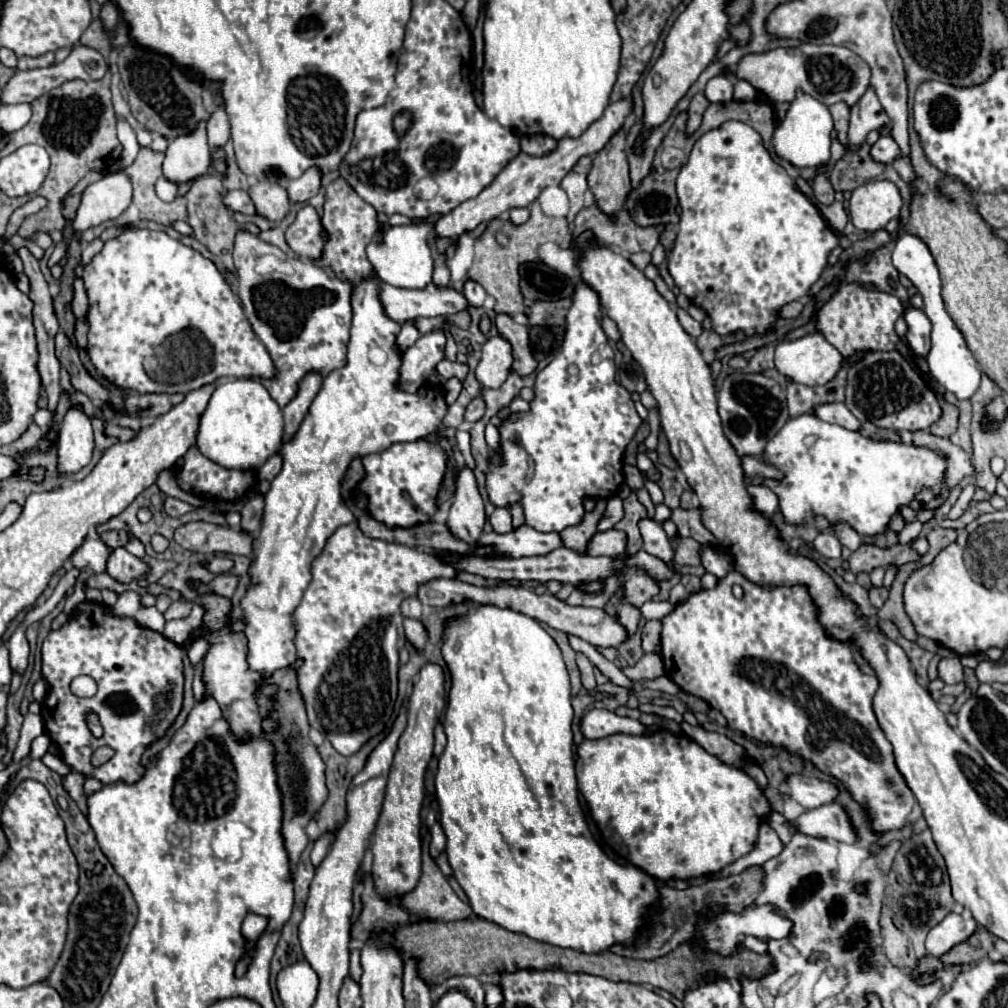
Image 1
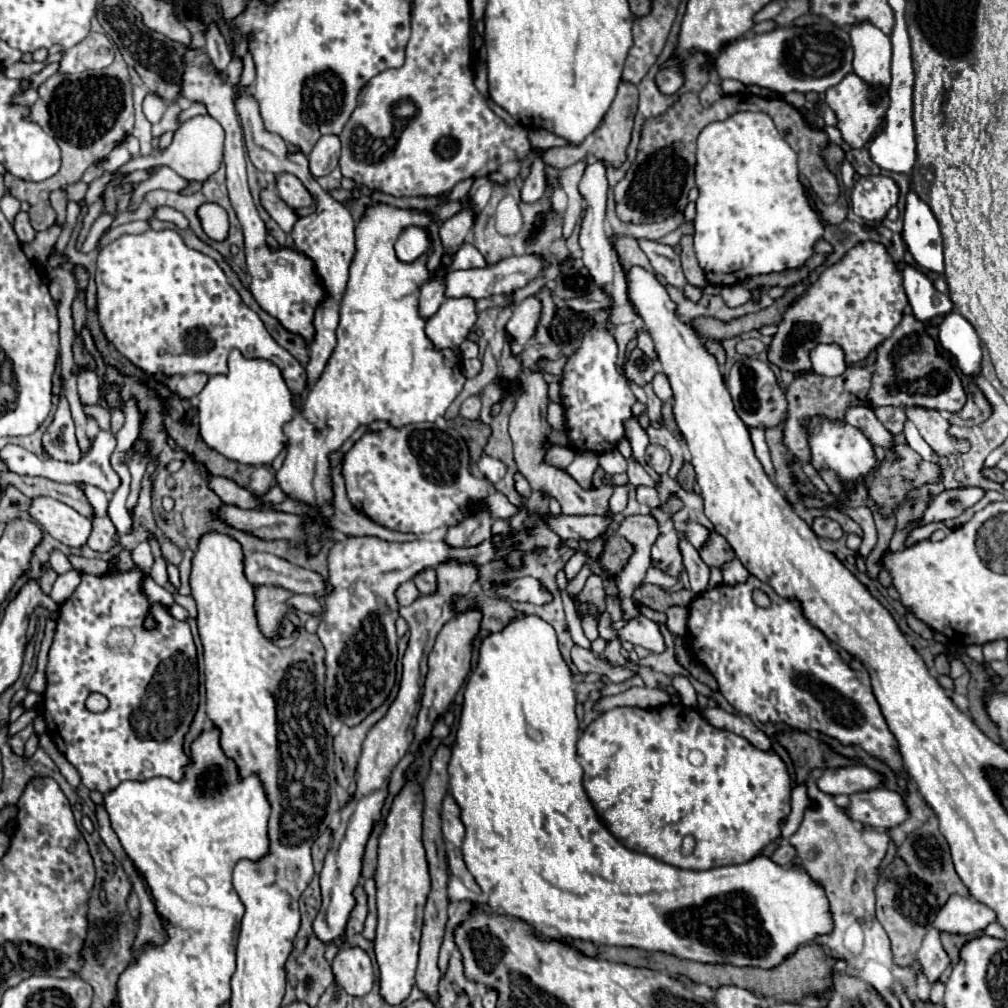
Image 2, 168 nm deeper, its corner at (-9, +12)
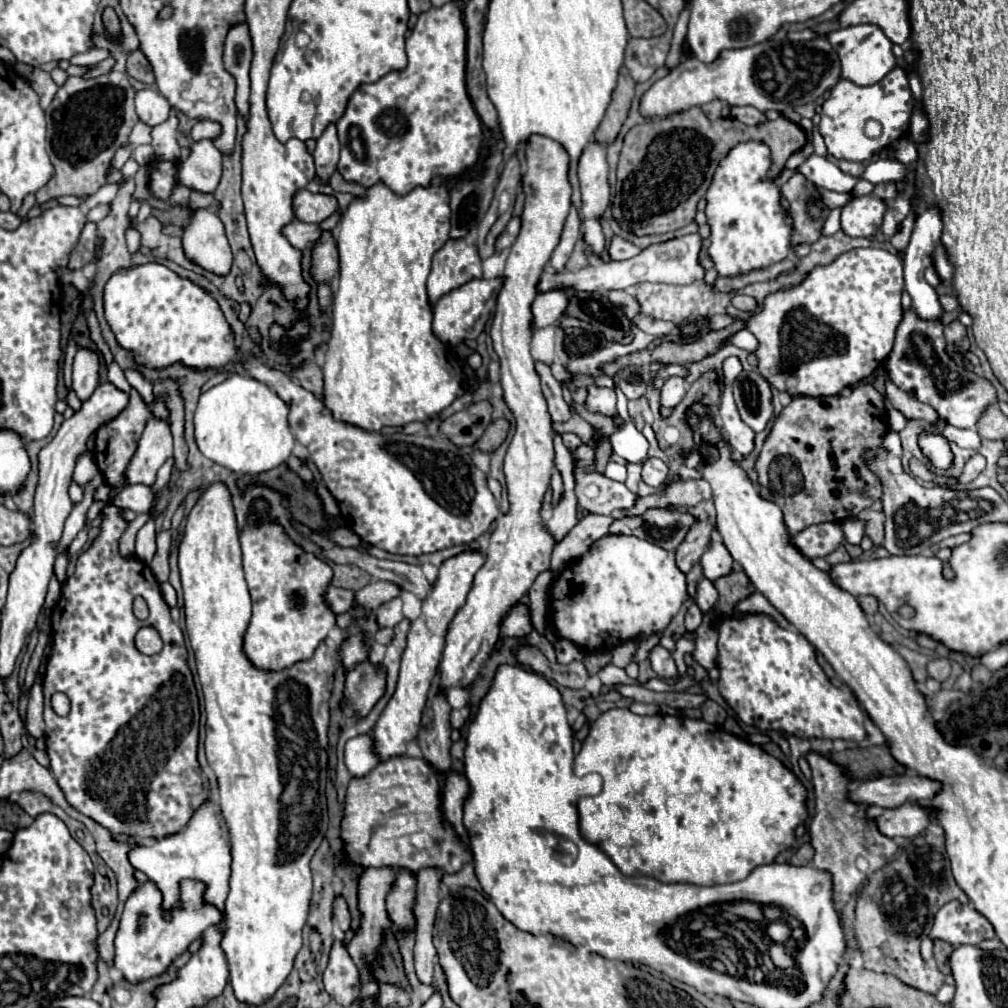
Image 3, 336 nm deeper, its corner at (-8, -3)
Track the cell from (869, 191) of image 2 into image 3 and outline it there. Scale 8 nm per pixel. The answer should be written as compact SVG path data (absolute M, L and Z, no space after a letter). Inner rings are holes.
M874 195L854 197L842 207L840 225L848 237L874 237L880 231L886 205Z

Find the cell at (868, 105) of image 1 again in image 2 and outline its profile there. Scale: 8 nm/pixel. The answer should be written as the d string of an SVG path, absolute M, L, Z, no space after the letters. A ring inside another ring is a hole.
M869 22L851 26L849 30L855 58L855 74L873 90L887 90L891 82L891 40Z

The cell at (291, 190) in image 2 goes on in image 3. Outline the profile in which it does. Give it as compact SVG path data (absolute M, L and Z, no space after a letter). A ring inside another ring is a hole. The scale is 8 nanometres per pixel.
M302 189L294 197L294 213L298 221L306 223L322 223L338 209L338 201L334 195L324 193L310 193L308 189Z

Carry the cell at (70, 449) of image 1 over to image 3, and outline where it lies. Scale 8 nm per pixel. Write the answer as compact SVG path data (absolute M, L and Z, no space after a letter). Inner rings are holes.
M80 347L74 357L74 371L72 371L72 389L80 397L80 401L86 401L96 385L98 385L98 369L100 359L94 351Z

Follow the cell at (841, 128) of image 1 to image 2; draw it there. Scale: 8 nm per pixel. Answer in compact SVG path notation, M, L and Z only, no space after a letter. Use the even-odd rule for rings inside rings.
M849 74L845 76L837 86L829 88L825 92L825 98L827 98L827 104L829 108L837 114L839 118L839 124L837 128L841 130L843 134L843 140L851 146L851 148L863 148L867 146L867 142L871 140L871 136L875 134L875 130L879 128L879 124L883 122L885 118L885 110L887 110L887 94L883 96L881 102L875 100L875 92L855 74Z

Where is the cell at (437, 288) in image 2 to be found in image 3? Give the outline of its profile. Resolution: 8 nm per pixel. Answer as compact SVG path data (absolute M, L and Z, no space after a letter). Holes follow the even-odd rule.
M448 239L444 247L434 253L428 297L436 303L442 295L478 277L482 277L482 265L476 245L470 245L466 239Z

